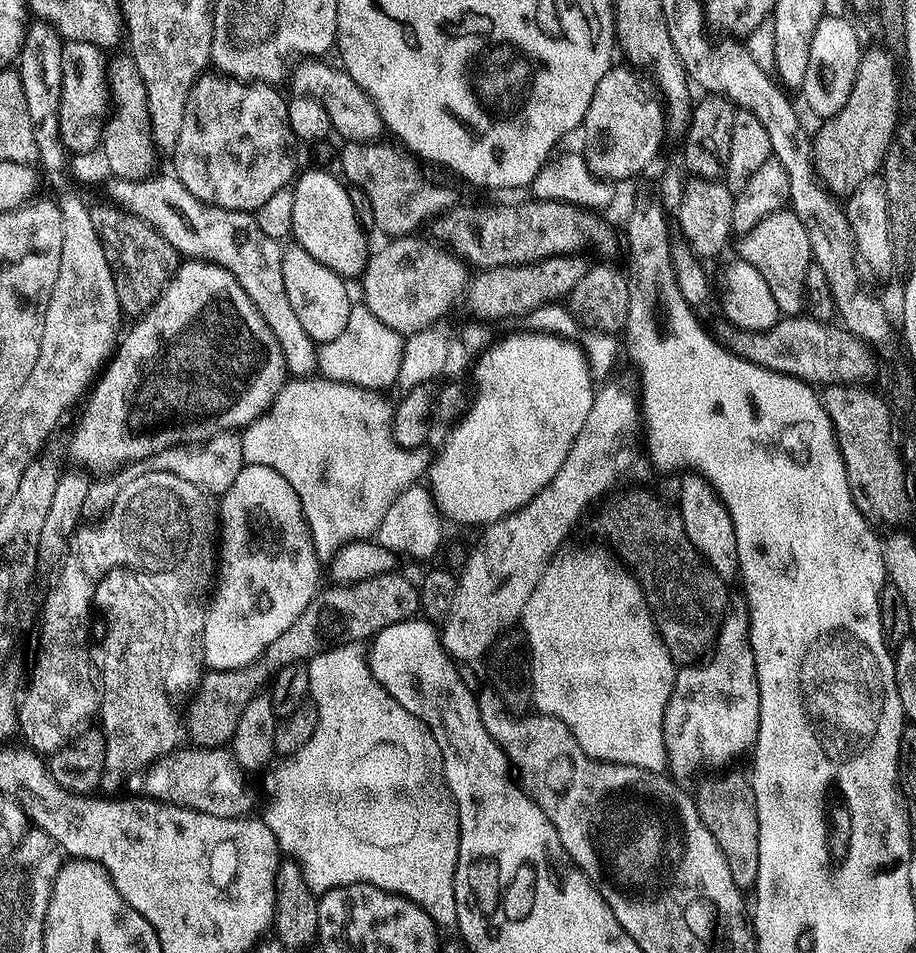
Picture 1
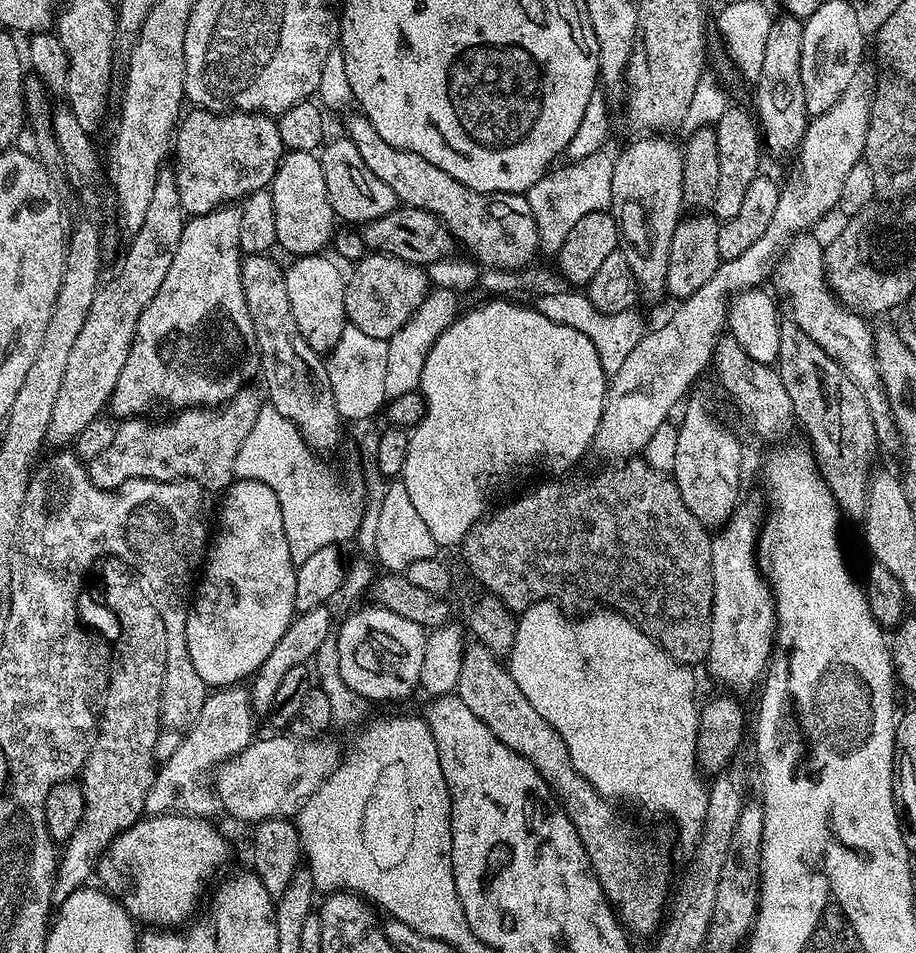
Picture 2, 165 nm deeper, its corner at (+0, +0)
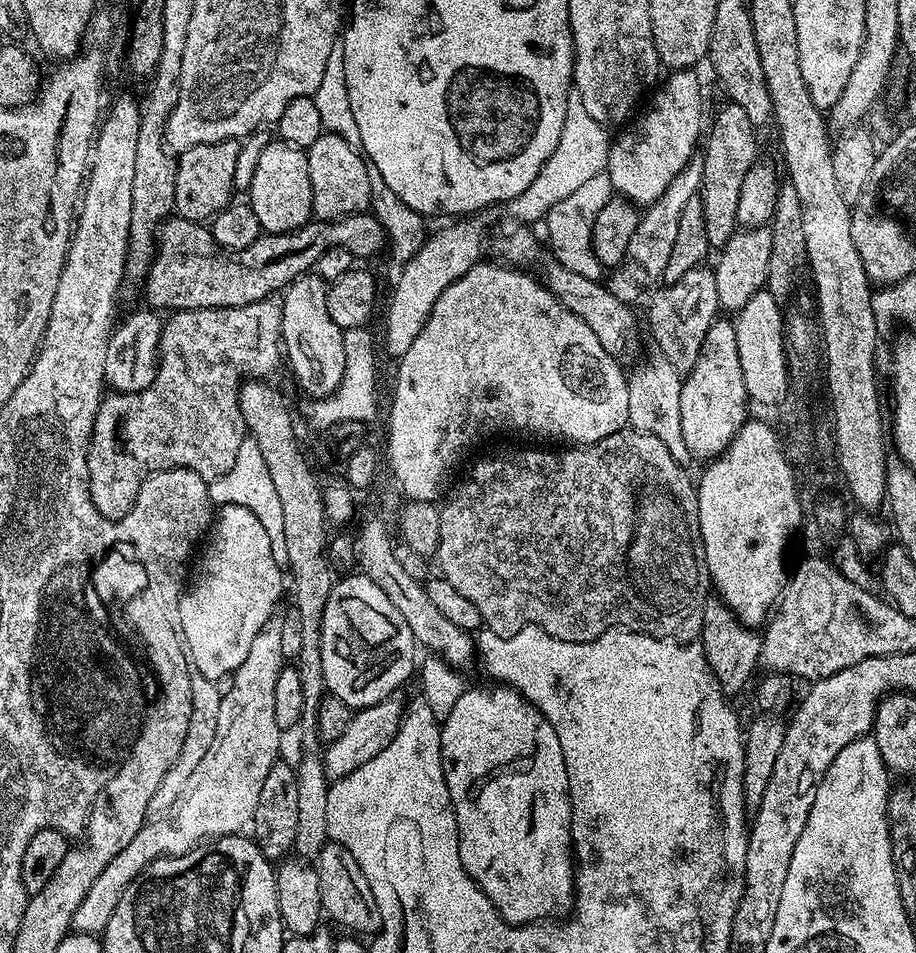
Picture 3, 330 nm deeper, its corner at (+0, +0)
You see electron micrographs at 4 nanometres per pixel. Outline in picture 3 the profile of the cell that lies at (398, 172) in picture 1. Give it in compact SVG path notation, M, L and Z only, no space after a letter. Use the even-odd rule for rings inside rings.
M325 132L318 142L314 142L314 146L307 148L306 155L310 166L312 215L315 219L338 220L341 216L369 211L370 182L374 176L361 153L350 150L350 146L346 146L346 142L342 142L342 138L333 132Z

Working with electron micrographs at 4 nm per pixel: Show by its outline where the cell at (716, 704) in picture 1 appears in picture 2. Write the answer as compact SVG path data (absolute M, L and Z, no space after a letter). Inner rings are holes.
M740 506L728 523L712 536L714 606L706 665L718 683L725 684L728 687L725 689L736 694L748 692L761 683L774 652L776 602L758 563L758 525L761 520L762 516L754 509Z

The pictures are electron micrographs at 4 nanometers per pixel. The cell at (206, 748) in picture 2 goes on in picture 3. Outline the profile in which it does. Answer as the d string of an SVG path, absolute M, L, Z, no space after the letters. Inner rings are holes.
M274 614L258 630L254 638L254 643L250 645L250 651L246 653L246 658L242 661L242 666L238 666L236 671L231 673L230 690L220 698L218 706L218 730L214 730L214 742L210 742L210 750L206 750L206 756L202 762L198 762L198 770L190 774L186 781L186 786L182 786L182 792L174 801L174 806L162 814L162 818L145 822L142 830L134 834L130 846L122 850L94 878L94 886L90 886L86 898L78 905L78 910L74 910L72 928L80 934L100 934L105 926L110 922L110 914L114 914L114 906L122 898L122 894L142 874L142 870L149 868L156 860L164 856L181 856L197 844L202 844L210 840L217 840L220 836L230 836L247 829L252 822L252 815L258 806L258 794L262 794L262 782L266 782L266 774L270 774L270 766L278 763L276 756L280 752L280 736L282 729L278 722L274 722L274 685L278 683L278 674L286 666L286 659L281 649L281 629L283 615Z

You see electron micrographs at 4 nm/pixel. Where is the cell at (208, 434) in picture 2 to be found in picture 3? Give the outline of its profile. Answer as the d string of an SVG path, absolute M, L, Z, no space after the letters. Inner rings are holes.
M267 296L264 300L250 302L246 306L237 308L186 308L176 310L172 316L163 321L163 332L160 338L159 364L156 370L156 377L153 384L148 389L141 392L108 394L101 399L100 409L94 418L92 427L92 439L88 441L88 489L92 505L96 507L96 512L102 514L102 518L110 520L120 520L132 509L136 501L138 490L147 476L154 472L165 472L171 468L187 468L192 476L201 476L209 482L218 479L230 466L234 466L234 461L238 458L238 450L242 447L242 442L246 439L246 429L244 418L240 409L240 386L245 377L254 380L268 380L276 372L280 360L282 364L282 341L280 331L282 330L282 303L276 296Z

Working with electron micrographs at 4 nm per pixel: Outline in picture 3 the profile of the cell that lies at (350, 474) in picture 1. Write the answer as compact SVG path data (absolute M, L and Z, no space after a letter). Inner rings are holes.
M246 438L242 442L234 466L230 466L226 474L209 483L208 497L216 506L246 506L246 510L250 510L254 518L262 522L262 527L270 538L270 550L274 550L274 562L278 562L281 570L287 569L290 553L286 551L286 534L282 534L282 502L278 502L278 493L274 490L274 482L270 482L270 470L266 470L266 462L262 460L262 450L258 448L258 442L251 438Z

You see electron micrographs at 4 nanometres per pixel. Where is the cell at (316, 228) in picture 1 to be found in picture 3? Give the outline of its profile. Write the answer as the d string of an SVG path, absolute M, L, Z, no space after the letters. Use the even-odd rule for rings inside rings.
M273 142L262 150L258 158L258 166L254 170L254 178L246 189L247 203L252 205L254 214L258 214L258 222L265 233L292 232L303 224L313 219L312 215L312 191L310 190L310 166L307 155L301 149L292 144Z

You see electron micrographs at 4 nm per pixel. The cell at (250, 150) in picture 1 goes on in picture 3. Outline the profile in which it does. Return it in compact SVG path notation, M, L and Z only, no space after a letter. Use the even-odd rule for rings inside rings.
M223 140L213 144L190 146L190 150L179 153L174 182L175 215L184 220L208 222L217 212L227 207L234 195L232 179L239 149L240 140Z

